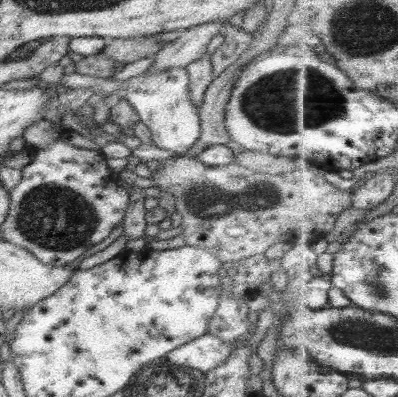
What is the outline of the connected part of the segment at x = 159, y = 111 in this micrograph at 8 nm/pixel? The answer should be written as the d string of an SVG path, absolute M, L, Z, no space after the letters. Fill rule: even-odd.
M170 68L154 73L141 73L134 77L116 81L115 79L92 77L79 74L64 74L60 85L68 89L94 88L102 94L120 94L123 102L129 102L140 116L140 121L149 127L156 147L172 150L175 156L185 155L187 150L201 136L200 116L198 108L191 100L190 76L186 68Z

